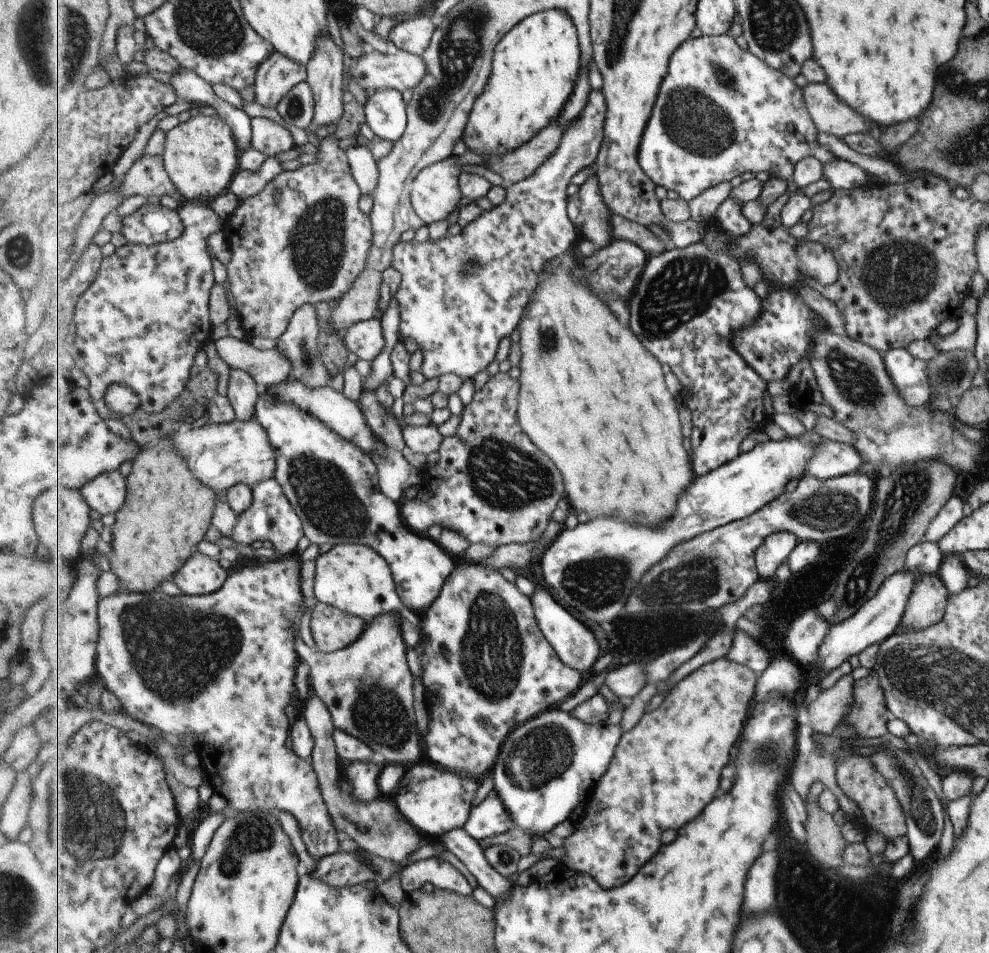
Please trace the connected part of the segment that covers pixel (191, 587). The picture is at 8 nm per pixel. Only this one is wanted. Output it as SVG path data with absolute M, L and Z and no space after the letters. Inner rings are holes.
M196 550L183 568L173 576L174 583L185 595L209 595L221 590L230 573L218 559Z

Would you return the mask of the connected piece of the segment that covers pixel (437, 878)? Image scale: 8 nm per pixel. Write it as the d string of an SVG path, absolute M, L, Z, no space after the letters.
M441 858L415 862L401 872L401 886L406 894L422 889L427 883L437 890L456 892L461 896L472 896L474 889L471 882L451 862Z

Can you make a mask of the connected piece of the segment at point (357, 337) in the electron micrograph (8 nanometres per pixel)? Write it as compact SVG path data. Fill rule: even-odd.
M371 319L347 330L344 343L353 359L372 361L385 348L385 334L381 319Z

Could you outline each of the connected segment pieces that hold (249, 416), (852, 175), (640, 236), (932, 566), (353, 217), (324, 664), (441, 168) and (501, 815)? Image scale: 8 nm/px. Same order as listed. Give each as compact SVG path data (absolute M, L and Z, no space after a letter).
M232 368L228 380L228 397L236 412L236 419L253 422L261 389L258 382L248 373Z
M845 160L821 163L822 176L832 189L850 189L854 186L867 186L870 184L870 176L860 166L855 166Z
M611 214L611 226L614 228L614 240L625 239L635 241L635 244L646 249L648 254L661 254L668 250L668 246L655 236L646 226L631 222L621 216L621 214Z
M921 541L907 550L901 569L903 572L923 572L924 575L935 575L943 557L935 542Z
M332 134L319 141L319 154L316 155L317 161L312 164L301 165L293 171L283 171L271 184L254 196L239 200L238 207L224 221L223 232L229 241L231 248L231 260L226 266L227 281L230 283L230 299L233 306L238 311L241 328L246 336L262 336L278 341L287 328L290 327L291 319L294 318L295 312L304 304L319 304L319 302L331 302L331 300L340 301L354 286L358 278L366 270L370 251L374 246L374 225L370 216L363 214L359 210L359 198L362 190L359 183L355 180L351 168L349 168L349 158L347 149L339 148L339 141Z
M395 614L379 616L367 624L357 642L334 653L309 648L295 628L301 659L310 666L314 694L329 707L336 728L347 730L368 744L386 764L413 767L426 759L413 708L414 673L407 664L402 620Z
M466 146L464 155L451 155L451 158L447 158L447 160L443 160L443 162L427 166L427 168L419 174L418 179L415 180L413 192L411 192L414 208L427 225L446 220L451 212L457 208L459 202L461 202L463 194L460 189L460 176L463 165L465 164L479 165L488 168L488 163L484 157L474 153Z
M496 789L493 792L477 808L472 808L470 819L467 820L467 832L477 840L489 840L516 826L513 816L509 814L511 810L505 808L499 792Z

